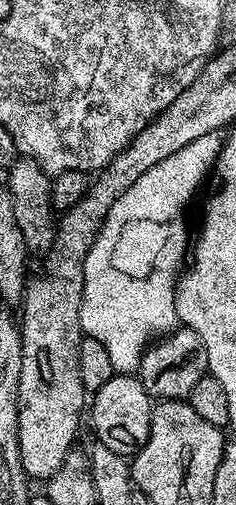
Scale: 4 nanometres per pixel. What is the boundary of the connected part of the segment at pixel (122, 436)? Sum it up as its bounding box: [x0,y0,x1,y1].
[88,374,152,458]

